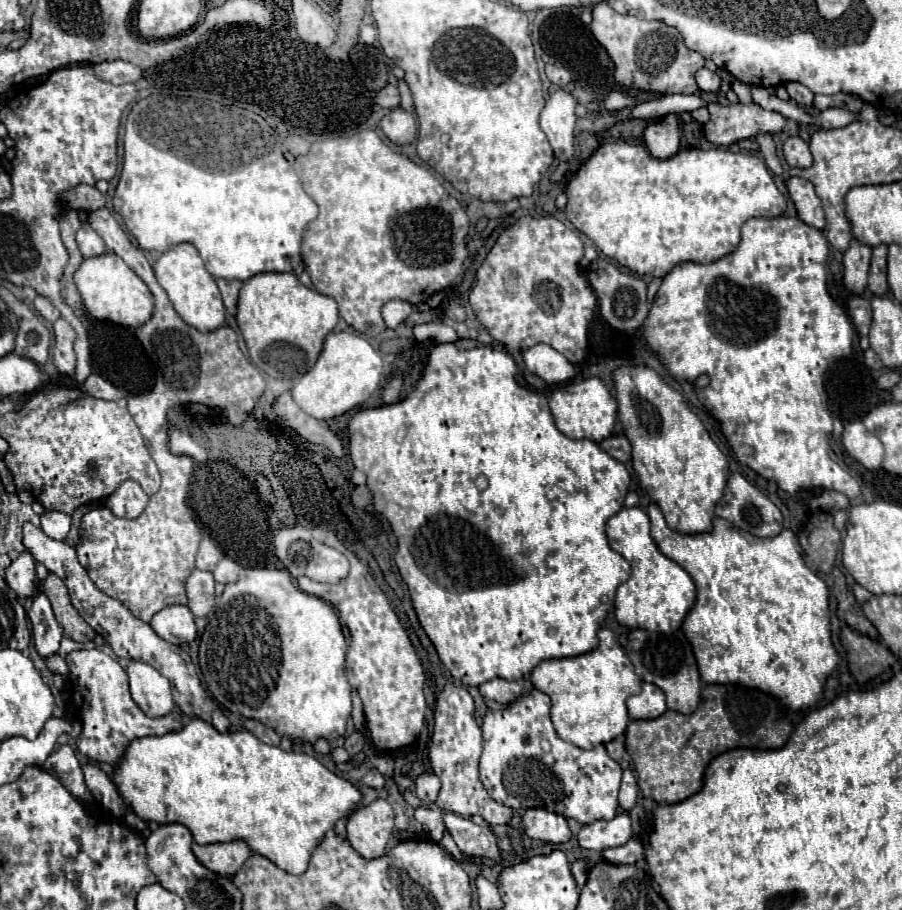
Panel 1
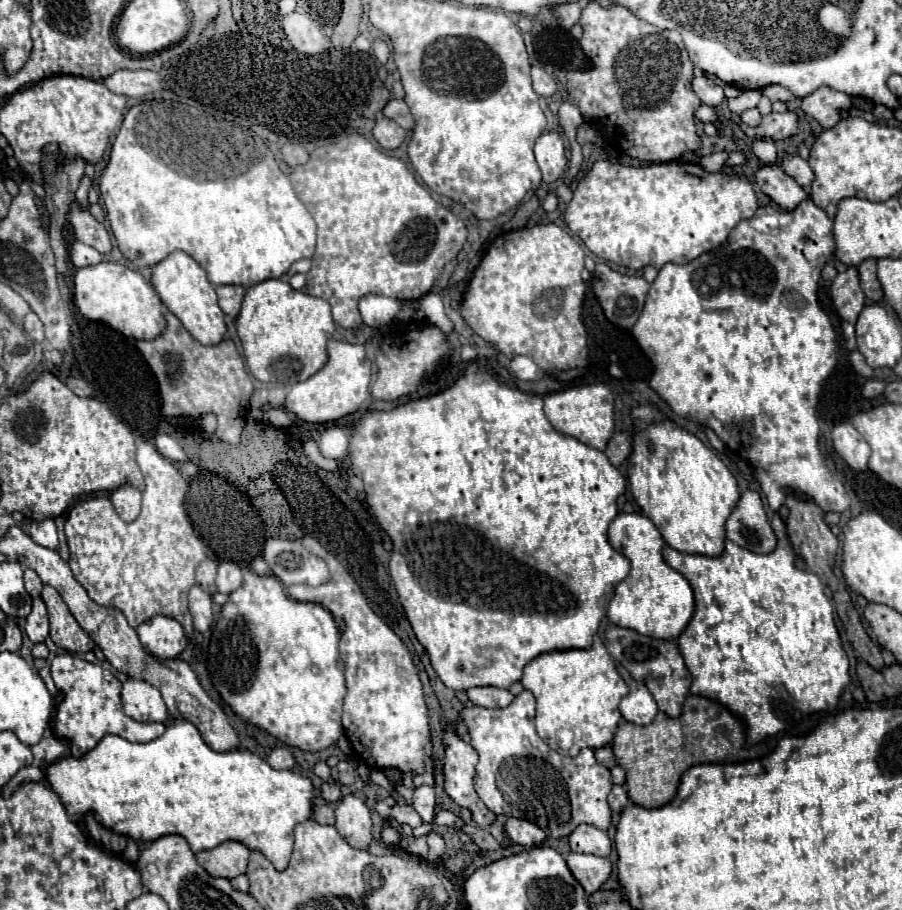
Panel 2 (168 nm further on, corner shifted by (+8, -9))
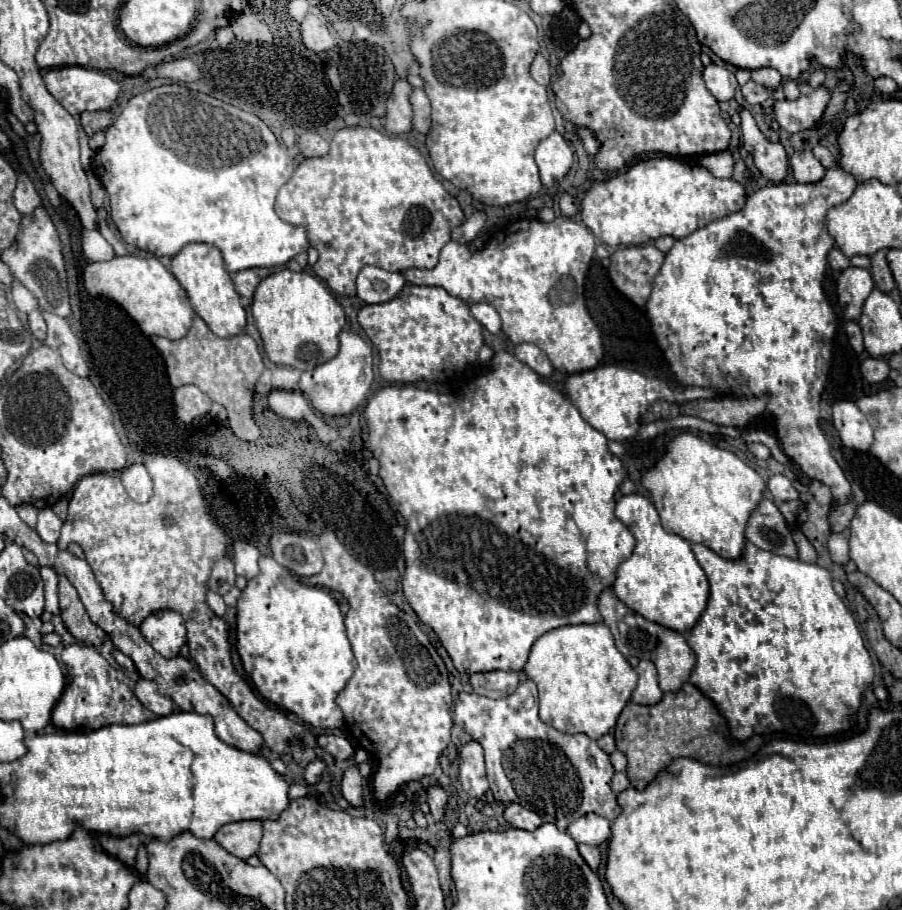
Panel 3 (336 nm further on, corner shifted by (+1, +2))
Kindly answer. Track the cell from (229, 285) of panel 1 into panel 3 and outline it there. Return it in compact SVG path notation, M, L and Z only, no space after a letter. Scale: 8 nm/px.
M245 269L235 273L235 289L239 289L241 297L253 297L255 287L259 285L261 279L265 279L271 273L271 269Z

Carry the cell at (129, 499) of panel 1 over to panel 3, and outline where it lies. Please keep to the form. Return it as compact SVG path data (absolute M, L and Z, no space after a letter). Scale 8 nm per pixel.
M133 463L121 471L121 481L129 493L129 497L137 503L149 501L153 495L153 481L141 463Z

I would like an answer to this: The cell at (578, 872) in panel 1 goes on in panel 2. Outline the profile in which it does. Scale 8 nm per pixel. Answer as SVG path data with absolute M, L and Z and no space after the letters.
M568 854L566 864L586 894L596 892L612 874L610 858L598 858L592 854Z

